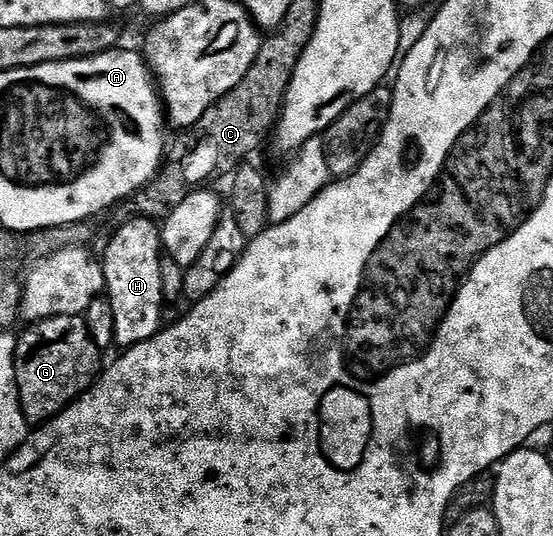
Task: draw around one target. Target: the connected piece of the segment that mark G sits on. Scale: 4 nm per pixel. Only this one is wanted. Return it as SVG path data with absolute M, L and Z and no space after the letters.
M83 315L41 319L16 341L16 388L24 419L30 425L47 423L77 397L91 389L100 377L101 348L94 345Z

